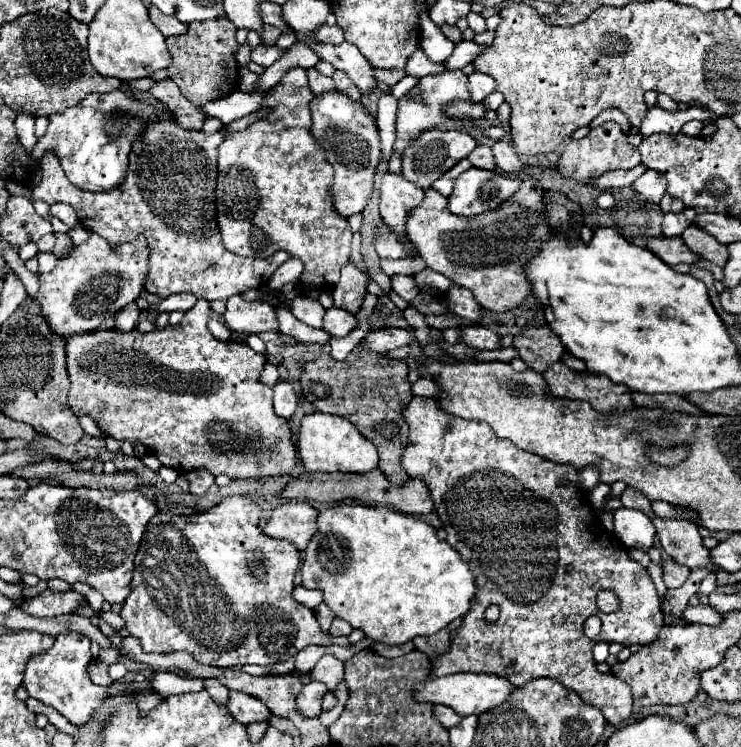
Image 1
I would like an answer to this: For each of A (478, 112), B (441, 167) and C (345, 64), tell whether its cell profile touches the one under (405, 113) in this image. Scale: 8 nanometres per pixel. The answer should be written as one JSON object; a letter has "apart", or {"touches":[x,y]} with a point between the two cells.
{"A":{"touches":[450,102]},"B":{"touches":[416,138]},"C":"apart"}

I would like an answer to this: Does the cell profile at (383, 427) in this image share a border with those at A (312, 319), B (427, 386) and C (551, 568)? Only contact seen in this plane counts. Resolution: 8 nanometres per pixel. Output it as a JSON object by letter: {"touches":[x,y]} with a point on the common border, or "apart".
{"A":"apart","B":{"touches":[411,391]},"C":{"touches":[408,434]}}

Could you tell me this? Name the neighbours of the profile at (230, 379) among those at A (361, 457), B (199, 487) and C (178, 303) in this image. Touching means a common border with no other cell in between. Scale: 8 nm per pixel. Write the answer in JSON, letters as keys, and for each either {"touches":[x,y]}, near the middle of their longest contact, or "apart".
{"A":{"touches":[296,451]},"B":{"touches":[200,468]},"C":{"touches":[192,306]}}

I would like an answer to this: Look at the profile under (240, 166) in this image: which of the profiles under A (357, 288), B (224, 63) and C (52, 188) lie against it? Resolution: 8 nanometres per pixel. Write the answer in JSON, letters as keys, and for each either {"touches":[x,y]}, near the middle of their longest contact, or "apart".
{"A":{"touches":[340,274]},"B":"apart","C":{"touches":[217,223]}}

